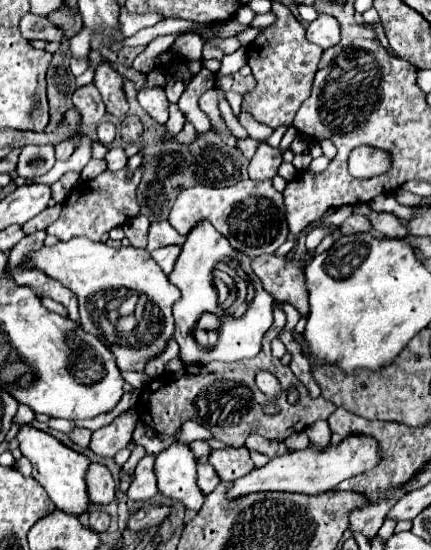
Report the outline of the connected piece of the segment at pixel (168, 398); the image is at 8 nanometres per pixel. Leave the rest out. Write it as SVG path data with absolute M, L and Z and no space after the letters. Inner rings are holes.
M281 308L273 310L273 324L267 330L267 334L263 336L263 346L259 356L251 358L251 360L237 360L231 364L223 364L223 362L209 362L203 366L187 366L181 368L179 372L165 372L159 378L155 378L139 396L137 402L137 414L139 420L153 428L159 434L167 434L173 436L179 426L185 420L195 420L197 424L205 426L215 440L221 440L227 446L233 448L241 448L247 440L247 436L259 434L267 440L277 440L283 442L285 438L289 438L293 432L301 432L307 426L311 426L317 420L327 420L329 414L335 410L335 404L323 400L323 398L309 398L309 392L297 382L297 378L293 376L293 372L271 354L271 340L277 336L277 332L285 326L285 312ZM259 370L267 370L271 374L275 374L281 382L283 394L287 396L289 390L297 390L299 392L299 400L295 404L283 402L277 404L279 412L275 416L267 416L265 414L265 406L269 406L269 398L259 392L259 388L255 386L255 374Z

